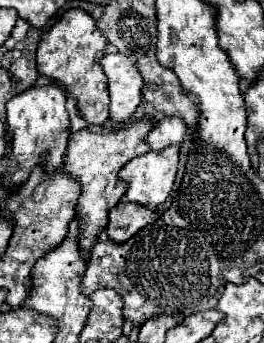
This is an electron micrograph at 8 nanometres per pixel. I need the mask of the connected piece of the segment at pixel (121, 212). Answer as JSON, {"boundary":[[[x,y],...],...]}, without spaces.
{"boundary":[[[116,204],[110,210],[108,216],[108,226],[106,226],[106,234],[114,240],[114,242],[126,242],[128,238],[132,238],[140,228],[144,228],[146,224],[152,224],[158,218],[158,214],[142,204]]]}

